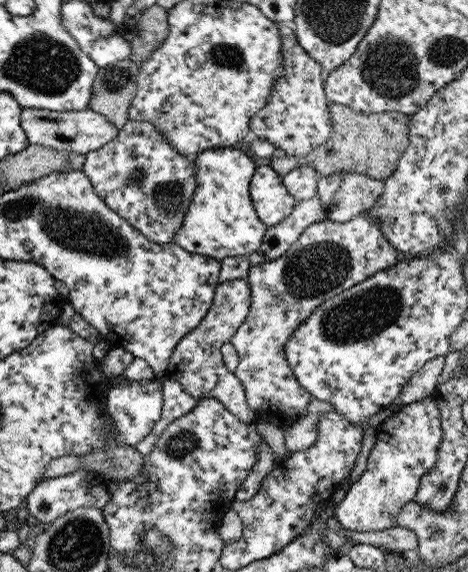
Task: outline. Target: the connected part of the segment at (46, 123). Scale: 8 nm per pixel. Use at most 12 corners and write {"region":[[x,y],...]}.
{"region":[[22,108],[30,144],[84,156],[119,130],[89,108]]}

